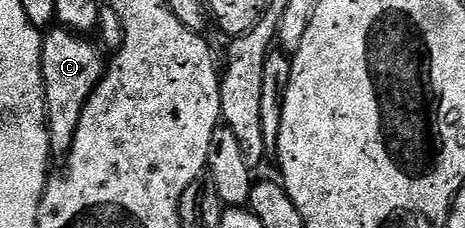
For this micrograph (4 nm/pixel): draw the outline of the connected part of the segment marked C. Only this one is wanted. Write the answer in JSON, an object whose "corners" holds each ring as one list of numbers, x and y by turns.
{"corners":[[59,26,53,27,43,37,40,57,48,111,48,146,53,157,67,157,82,118,82,110,106,71,106,56,104,60,103,54,88,40,91,39,87,35,69,32,67,28]]}

